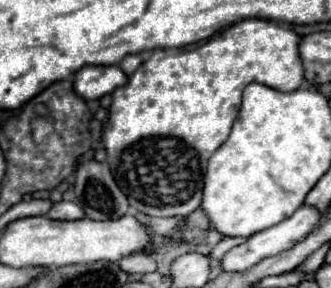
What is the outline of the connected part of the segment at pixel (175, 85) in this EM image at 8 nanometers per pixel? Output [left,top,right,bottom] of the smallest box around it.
[103,19,303,217]

